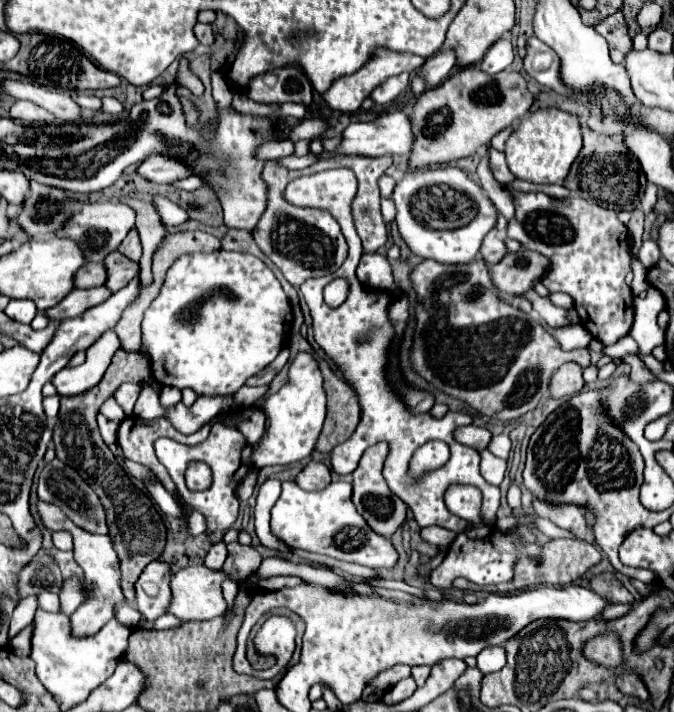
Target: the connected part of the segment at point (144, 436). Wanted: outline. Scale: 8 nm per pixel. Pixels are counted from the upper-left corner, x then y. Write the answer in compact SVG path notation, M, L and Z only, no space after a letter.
M126 418L118 428L118 446L122 448L126 458L152 468L158 480L164 484L164 488L176 496L176 486L170 474L154 454L154 446L152 446L154 440L169 437L182 444L193 446L206 440L209 433L210 426L203 426L194 434L180 434L178 430L172 428L172 424L166 418L158 418L150 422L144 422L140 418Z

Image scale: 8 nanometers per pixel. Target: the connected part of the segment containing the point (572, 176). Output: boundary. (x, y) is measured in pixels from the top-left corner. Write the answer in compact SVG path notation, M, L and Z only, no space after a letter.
M582 128L582 130L584 130L584 146L580 156L572 164L564 180L564 186L588 202L610 204L620 208L638 208L640 196L644 194L644 188L646 188L646 176L636 156L628 152L628 146L624 146L620 138L596 134L588 128Z

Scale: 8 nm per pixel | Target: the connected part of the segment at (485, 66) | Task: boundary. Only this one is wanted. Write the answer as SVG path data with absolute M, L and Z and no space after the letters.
M500 38L484 54L484 58L480 62L480 70L488 72L488 74L498 74L498 72L506 70L512 64L512 60L514 60L514 48L512 48L510 40L508 38Z

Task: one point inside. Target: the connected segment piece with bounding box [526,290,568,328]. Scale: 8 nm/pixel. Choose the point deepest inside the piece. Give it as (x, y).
(552, 314)

